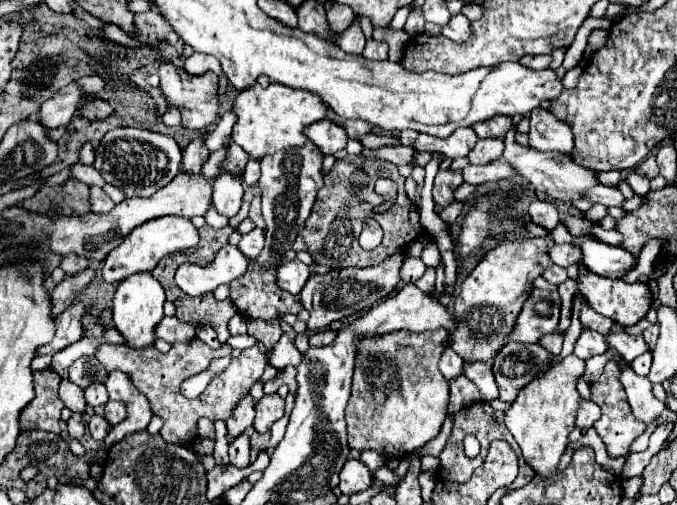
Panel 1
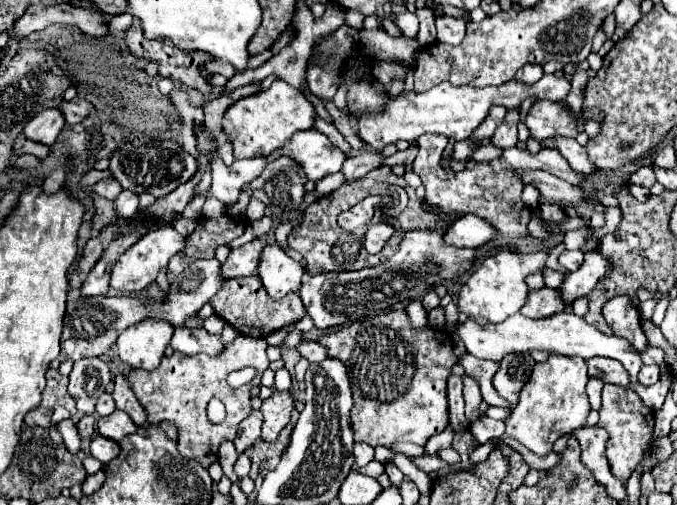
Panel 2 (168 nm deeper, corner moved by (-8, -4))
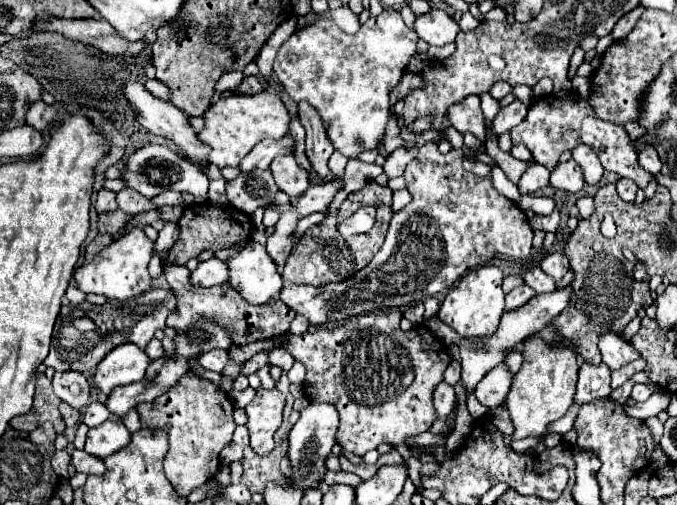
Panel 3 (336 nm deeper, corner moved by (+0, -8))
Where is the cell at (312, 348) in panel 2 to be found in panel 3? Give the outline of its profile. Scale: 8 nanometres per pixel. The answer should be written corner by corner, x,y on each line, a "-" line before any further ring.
272,349
270,365
278,365
282,371
288,371
294,365
294,357
290,353
286,353
284,349

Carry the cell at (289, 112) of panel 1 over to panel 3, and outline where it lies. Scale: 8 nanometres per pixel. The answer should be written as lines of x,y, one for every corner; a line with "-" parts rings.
270,89
256,95
236,93
226,99
216,99
204,117
206,125
198,137
212,147
208,161
218,167
238,167
258,141
266,137
282,139
286,133
290,133
290,113
286,111
286,105
280,101
280,97

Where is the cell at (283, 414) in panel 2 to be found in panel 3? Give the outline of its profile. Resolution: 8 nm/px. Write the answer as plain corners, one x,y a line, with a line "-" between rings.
256,389
256,397
246,405
248,413
248,431
250,431
250,447
258,455
266,455
274,449
274,431
282,423
284,395
278,389

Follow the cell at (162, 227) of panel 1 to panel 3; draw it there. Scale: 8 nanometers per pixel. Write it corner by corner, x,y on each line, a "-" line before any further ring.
132,229
128,235
112,241
106,249
102,249
90,263
76,269
78,287
84,293
98,293
118,301
140,295
152,287
152,279
148,275
148,263
152,259
152,251
154,251
154,241
148,239
142,229

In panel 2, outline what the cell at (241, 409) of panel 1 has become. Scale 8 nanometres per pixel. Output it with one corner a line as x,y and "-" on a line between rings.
252,411
240,425
238,437
234,439
234,447
238,453
244,453
248,447
254,445
254,441
260,437
260,427
262,427
262,413

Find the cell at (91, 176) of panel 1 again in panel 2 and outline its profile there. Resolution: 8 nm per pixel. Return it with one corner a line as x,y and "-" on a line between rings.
102,179
102,181
98,181
98,183
92,187
92,191
94,191
96,195
100,195
100,197
106,197
106,199
114,201
114,199
120,195
122,187
120,187
120,183
118,183
116,179

